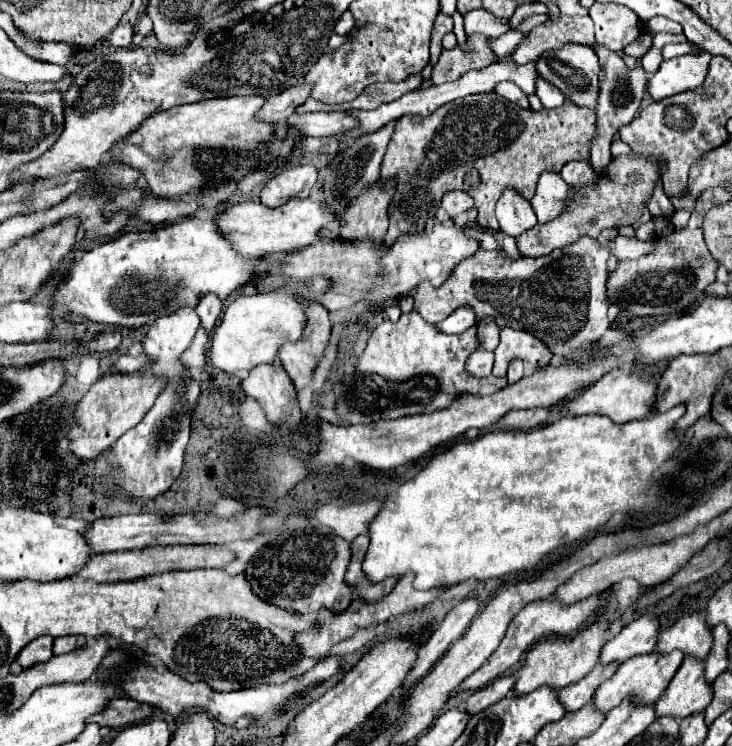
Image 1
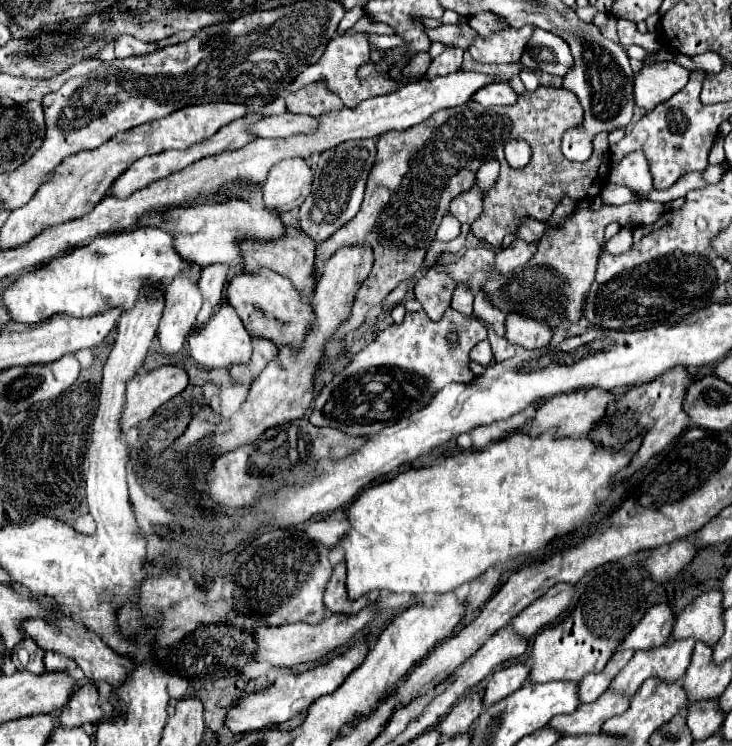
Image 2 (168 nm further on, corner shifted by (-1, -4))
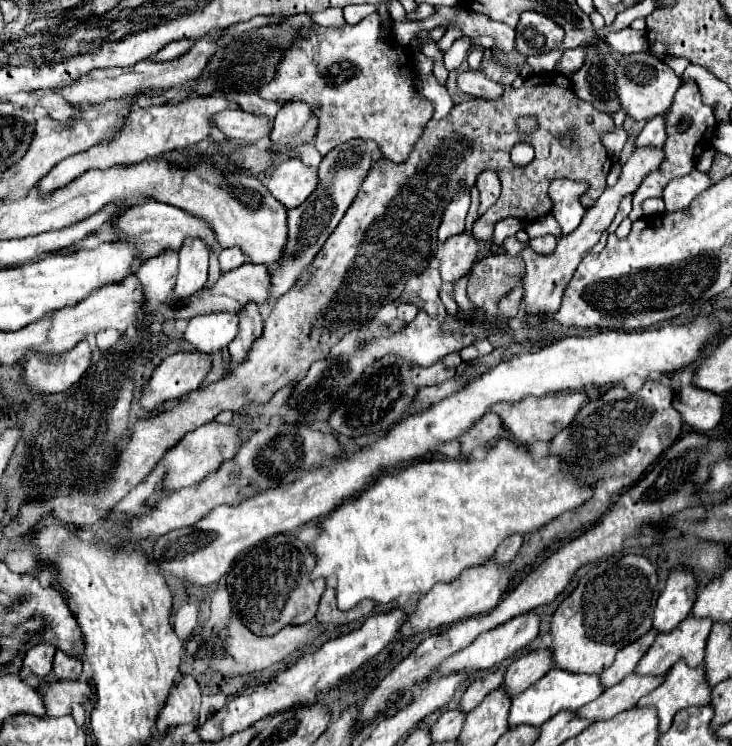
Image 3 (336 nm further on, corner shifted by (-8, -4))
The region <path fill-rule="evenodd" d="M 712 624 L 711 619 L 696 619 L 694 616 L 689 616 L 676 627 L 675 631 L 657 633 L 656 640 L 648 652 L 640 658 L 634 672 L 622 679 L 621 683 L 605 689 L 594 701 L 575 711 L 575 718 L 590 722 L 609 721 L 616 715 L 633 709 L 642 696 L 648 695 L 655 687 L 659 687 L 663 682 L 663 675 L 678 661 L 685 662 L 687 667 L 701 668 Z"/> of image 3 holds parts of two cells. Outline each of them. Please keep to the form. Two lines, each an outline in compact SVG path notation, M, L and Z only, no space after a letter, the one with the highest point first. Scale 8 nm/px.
M689 616L676 627L675 631L657 633L656 640L636 665L635 675L663 676L678 661L685 662L687 667L701 668L712 624L711 619L696 619L694 616Z
M631 673L621 683L605 689L597 699L575 711L575 718L590 722L609 721L633 709L642 696L648 695L663 682L663 676L642 676Z

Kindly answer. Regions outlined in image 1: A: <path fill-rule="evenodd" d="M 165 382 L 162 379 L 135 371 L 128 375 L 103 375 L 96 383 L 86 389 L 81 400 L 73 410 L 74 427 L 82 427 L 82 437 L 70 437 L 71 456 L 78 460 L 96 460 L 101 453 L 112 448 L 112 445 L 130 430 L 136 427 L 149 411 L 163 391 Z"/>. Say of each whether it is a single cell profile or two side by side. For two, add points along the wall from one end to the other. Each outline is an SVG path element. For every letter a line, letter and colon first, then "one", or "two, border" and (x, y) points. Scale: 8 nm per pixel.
A: one

